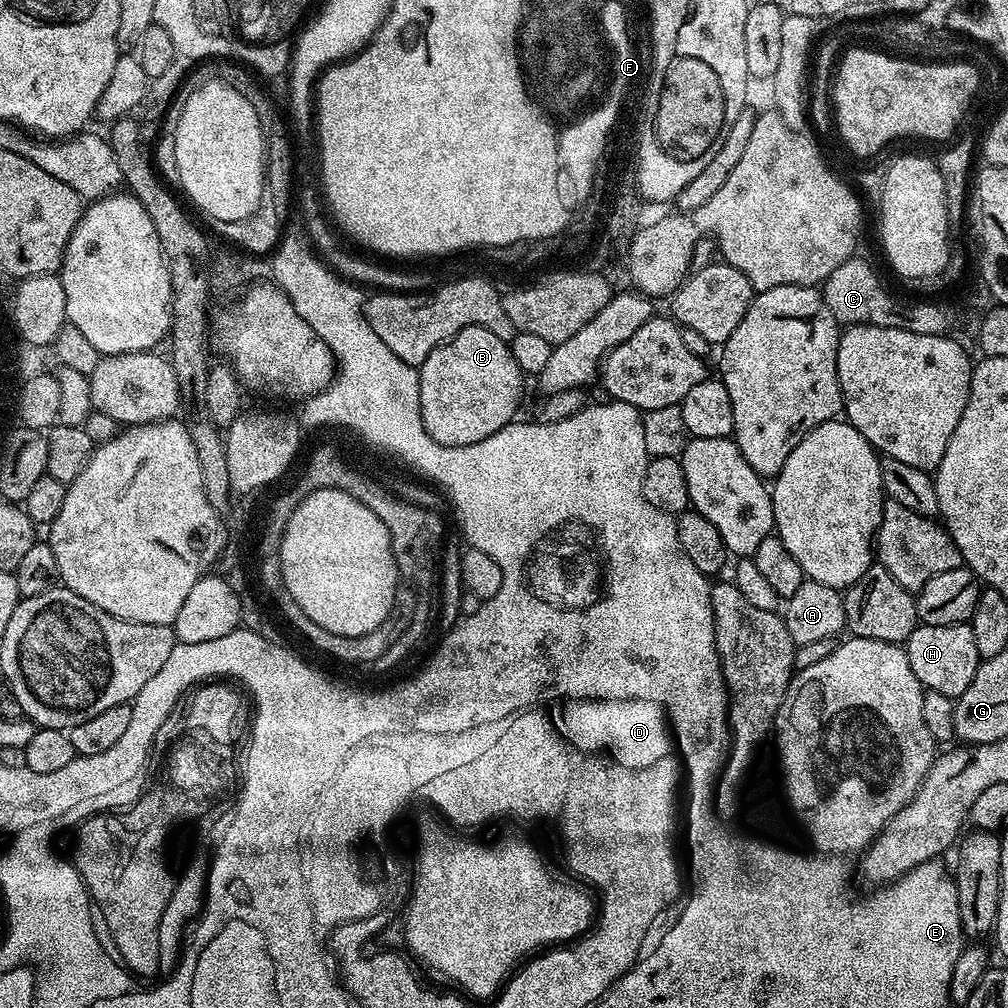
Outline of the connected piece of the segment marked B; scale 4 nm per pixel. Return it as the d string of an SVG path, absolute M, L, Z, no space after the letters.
M470 326L449 340L439 344L419 366L420 374L420 413L426 426L426 434L442 446L470 446L490 438L498 430L517 419L516 411L520 408L520 395L524 392L526 377L521 372L518 362L514 362L509 341L490 334L488 328Z

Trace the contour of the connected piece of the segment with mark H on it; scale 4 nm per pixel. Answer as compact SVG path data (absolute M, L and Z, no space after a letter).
M968 622L950 626L917 623L906 642L906 651L910 658L910 670L914 670L918 682L929 692L953 698L966 694L966 686L974 682L974 674L981 662L978 646L974 642L974 630Z

